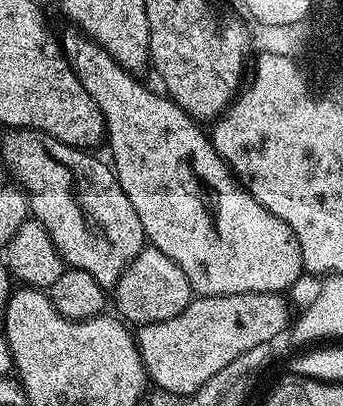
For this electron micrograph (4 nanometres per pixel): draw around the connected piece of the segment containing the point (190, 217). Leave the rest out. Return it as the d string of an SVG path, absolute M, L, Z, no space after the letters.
M71 29L61 34L63 54L77 80L81 80L81 88L93 96L93 104L103 113L105 142L111 145L109 162L125 196L129 196L129 204L137 211L144 239L165 252L165 256L185 272L196 295L287 292L305 273L301 244L293 228L277 220L277 216L257 204L249 191L239 185L222 156L215 151L208 131L202 130L196 119L189 117L171 97L164 96L158 89L142 86L132 71L117 64L117 60L113 60L101 44L89 38L86 31Z

